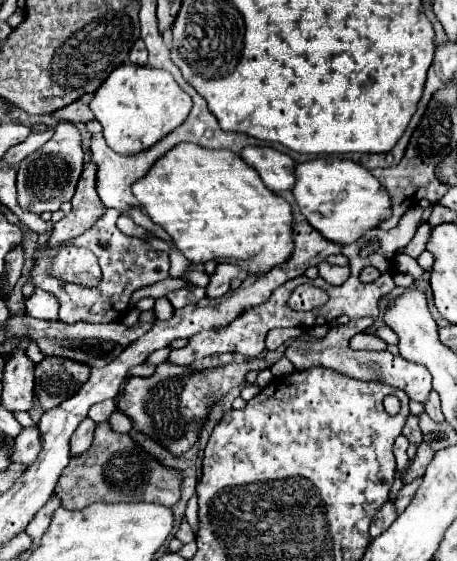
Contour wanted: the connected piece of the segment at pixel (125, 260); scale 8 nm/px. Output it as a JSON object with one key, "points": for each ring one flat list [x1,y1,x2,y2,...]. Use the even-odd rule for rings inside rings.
{"points":[[107,208,103,218,99,218,99,222,95,222,95,226,91,226,91,230,87,230,85,234,81,234,79,238,70,242,73,246,91,250,99,258,99,264,103,270,103,282,93,288,75,286,71,282,62,282,51,276,52,259,60,248,49,248,39,252,39,248,45,246,46,238,49,238,50,232,39,235,38,246,33,255,33,270,31,270,33,284,59,298,59,302,61,302,59,320,63,320,63,322,85,320,85,322,103,322,103,324,111,322,113,318,121,318,127,312,127,302,129,302,129,296,133,290,155,284,169,276,169,254,161,252,161,250,153,250,151,244,141,238,133,238,133,236,119,232,115,226,117,218,119,218,119,210],[113,306,115,306,115,310,113,310]]}

